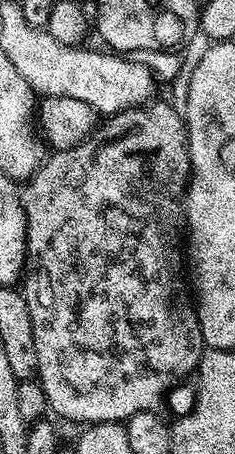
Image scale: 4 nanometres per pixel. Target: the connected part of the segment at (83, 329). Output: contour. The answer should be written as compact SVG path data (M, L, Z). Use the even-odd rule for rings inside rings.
M157 100L106 116L83 143L54 152L24 182L19 193L27 225L23 292L27 299L27 311L31 311L31 331L35 335L35 377L43 387L49 409L69 421L85 421L81 423L89 425L98 425L100 421L124 423L139 411L161 413L165 405L165 392L196 370L206 348L199 331L197 310L183 276L183 202L189 184L189 133L185 130L184 116L180 112L177 114L167 102Z

